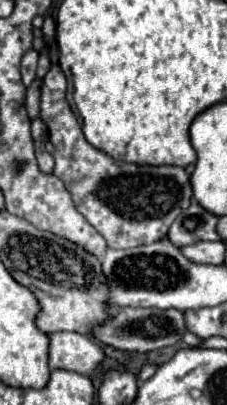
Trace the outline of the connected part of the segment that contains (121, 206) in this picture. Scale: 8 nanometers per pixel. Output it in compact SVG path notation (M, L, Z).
M52 64L42 84L42 110L40 118L50 130L50 142L54 144L54 174L64 182L66 190L72 194L74 206L80 214L106 238L110 248L136 248L144 244L152 244L156 240L166 238L170 224L182 210L190 206L192 188L190 176L180 166L148 166L148 164L128 164L114 160L102 150L96 150L90 142L86 142L82 134L82 126L74 116L70 104L66 102L66 76L58 64Z

